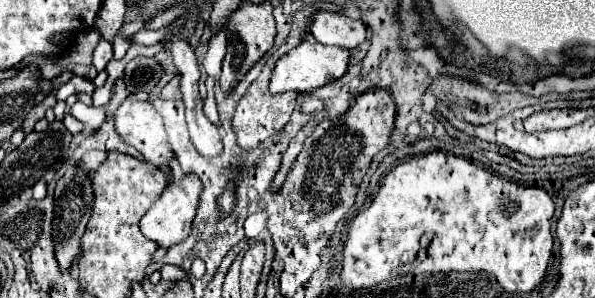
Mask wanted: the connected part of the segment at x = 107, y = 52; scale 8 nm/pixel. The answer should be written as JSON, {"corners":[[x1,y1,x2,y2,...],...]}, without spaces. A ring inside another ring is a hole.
{"corners":[[101,39,99,45,97,45,97,49,95,49,95,53,93,53,93,67,95,67,97,71,103,71,105,65,107,65,111,59,113,59,113,47,111,47,111,43,105,41,105,39]]}

